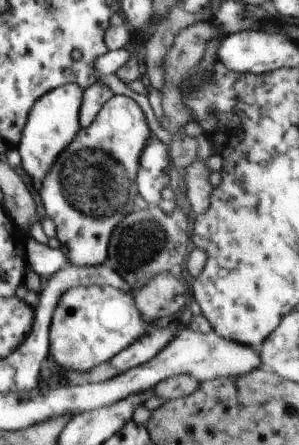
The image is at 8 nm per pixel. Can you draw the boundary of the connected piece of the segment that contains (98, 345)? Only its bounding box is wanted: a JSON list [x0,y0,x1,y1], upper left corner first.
[51,286,153,372]

